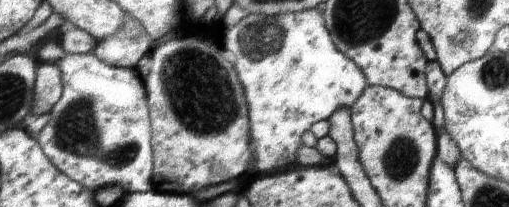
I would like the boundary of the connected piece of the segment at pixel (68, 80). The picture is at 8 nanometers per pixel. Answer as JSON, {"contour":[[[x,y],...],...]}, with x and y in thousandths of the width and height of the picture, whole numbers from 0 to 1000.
{"contour":[[[128,251],[126,266],[110,295],[116,343],[124,362],[122,469],[98,536],[100,575],[71,652],[84,729],[98,763],[118,831],[130,850],[138,850],[141,870],[163,889],[167,903],[183,923],[193,923],[204,894],[236,894],[244,923],[297,923],[297,855],[301,855],[301,618],[295,599],[293,502],[287,493],[287,440],[283,411],[277,411],[273,372],[265,362],[265,333],[238,333],[238,324],[220,319],[202,290],[187,275],[187,261],[141,261]]]}

